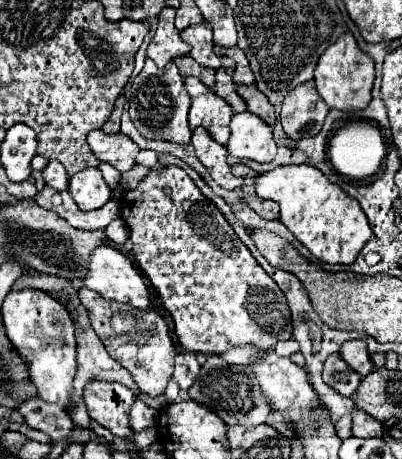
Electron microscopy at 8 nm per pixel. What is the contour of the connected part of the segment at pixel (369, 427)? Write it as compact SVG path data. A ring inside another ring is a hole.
M352 410L352 432L358 438L374 438L382 436L382 424L372 416L364 414L362 410Z

